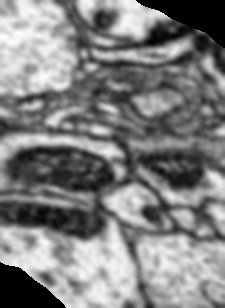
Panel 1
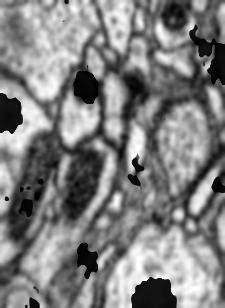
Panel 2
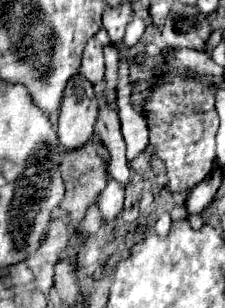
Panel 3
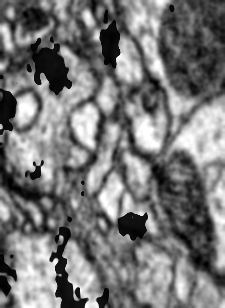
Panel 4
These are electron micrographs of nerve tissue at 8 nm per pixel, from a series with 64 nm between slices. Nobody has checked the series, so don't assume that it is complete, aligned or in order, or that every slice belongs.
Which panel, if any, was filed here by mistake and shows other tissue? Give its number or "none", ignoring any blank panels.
none

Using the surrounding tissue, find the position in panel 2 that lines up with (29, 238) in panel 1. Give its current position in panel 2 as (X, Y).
(0, 183)

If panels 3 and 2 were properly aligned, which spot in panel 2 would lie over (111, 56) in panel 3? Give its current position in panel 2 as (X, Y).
(113, 55)

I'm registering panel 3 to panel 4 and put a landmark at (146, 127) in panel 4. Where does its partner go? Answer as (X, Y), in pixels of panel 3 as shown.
(81, 120)

